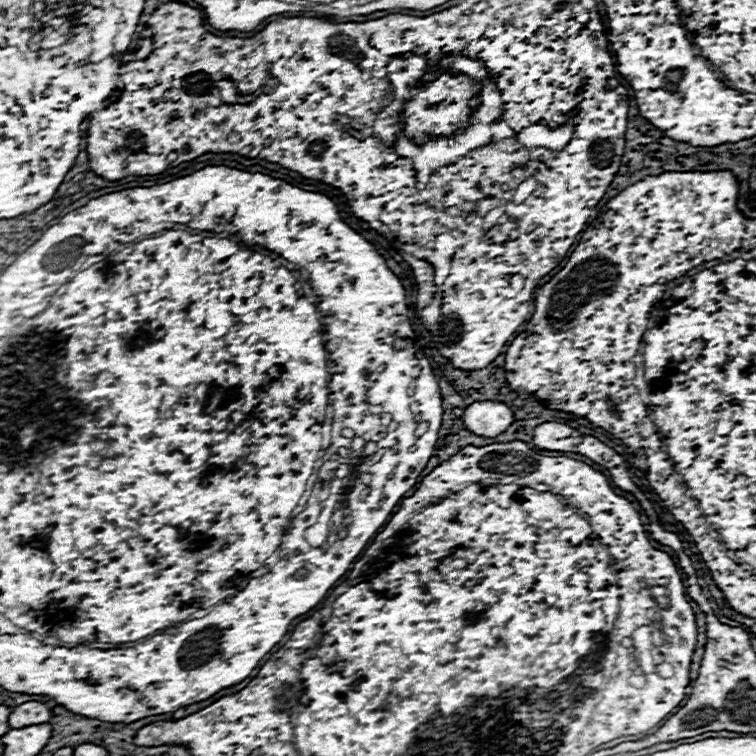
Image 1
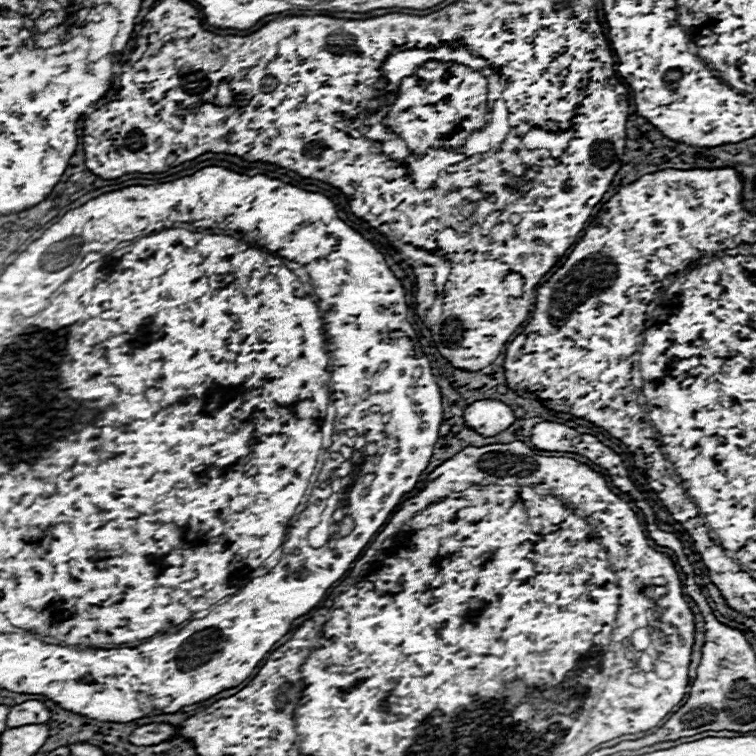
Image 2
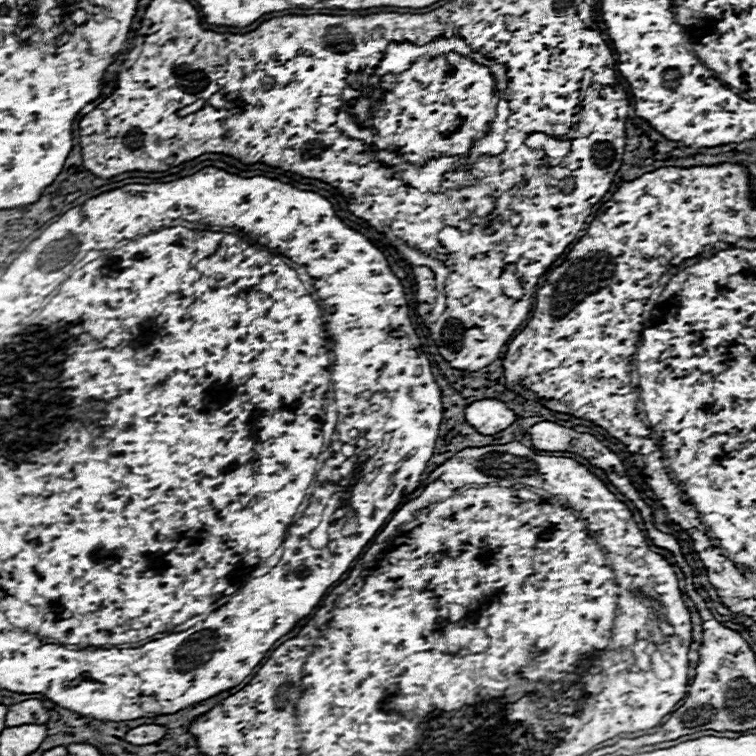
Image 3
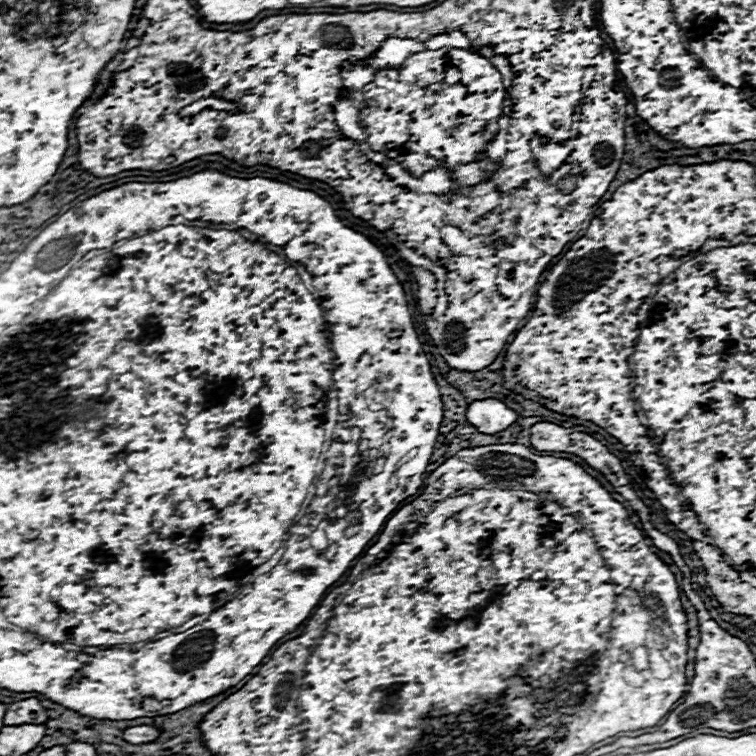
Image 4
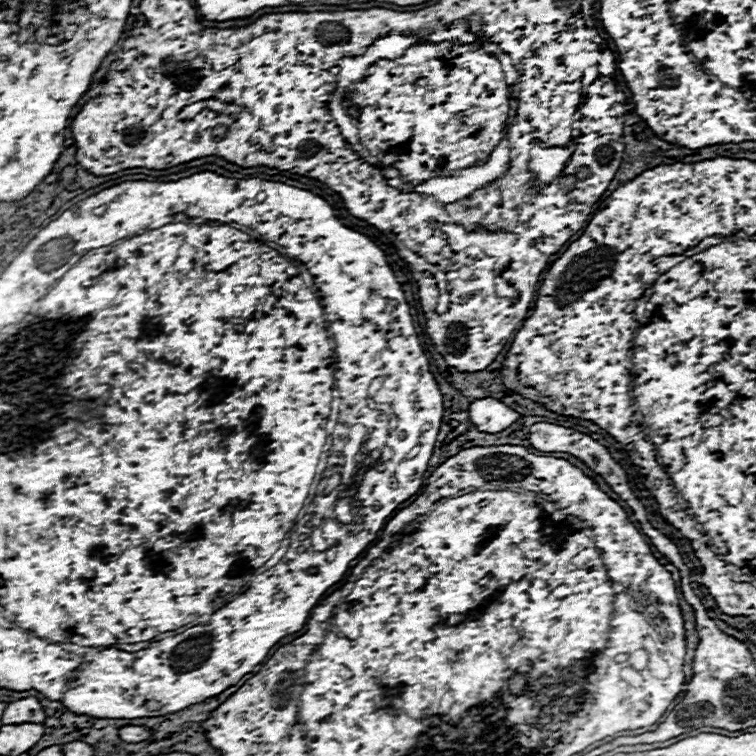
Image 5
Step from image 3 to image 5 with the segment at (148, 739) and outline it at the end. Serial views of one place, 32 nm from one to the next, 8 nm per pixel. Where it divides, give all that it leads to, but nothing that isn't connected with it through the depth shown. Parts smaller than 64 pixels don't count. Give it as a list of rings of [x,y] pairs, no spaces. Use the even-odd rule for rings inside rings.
[[[124,726],[120,728],[120,738],[124,742],[138,742],[138,740],[148,740],[152,736],[150,728],[144,726]]]

